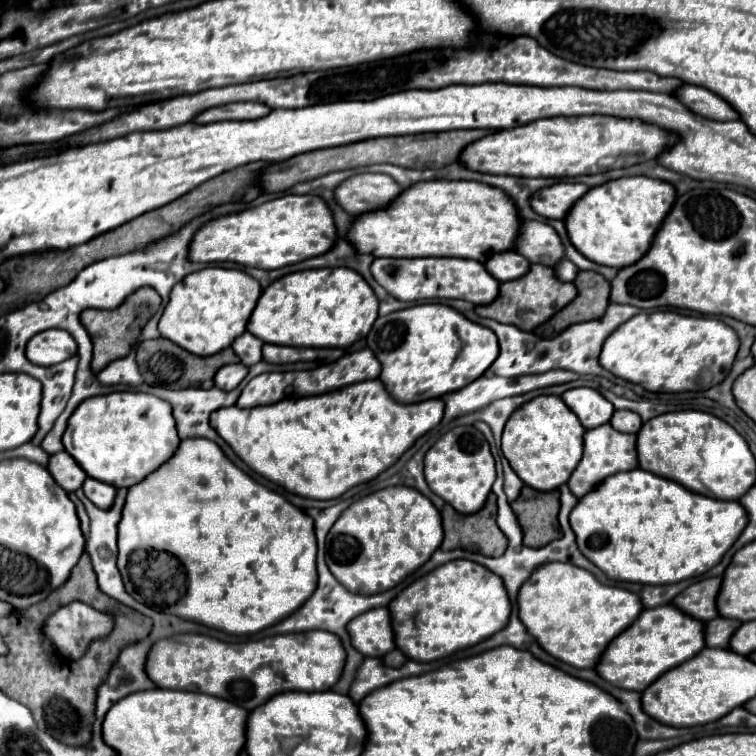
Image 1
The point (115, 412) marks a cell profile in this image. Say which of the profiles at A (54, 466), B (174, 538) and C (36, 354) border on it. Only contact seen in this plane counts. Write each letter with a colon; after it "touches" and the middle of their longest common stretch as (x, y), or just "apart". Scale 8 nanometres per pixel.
A: touches (76, 462)
B: touches (158, 466)
C: apart

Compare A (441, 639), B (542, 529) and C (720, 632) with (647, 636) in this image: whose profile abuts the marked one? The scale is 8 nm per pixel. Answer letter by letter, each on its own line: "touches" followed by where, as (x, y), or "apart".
A: apart
B: apart
C: touches (703, 635)

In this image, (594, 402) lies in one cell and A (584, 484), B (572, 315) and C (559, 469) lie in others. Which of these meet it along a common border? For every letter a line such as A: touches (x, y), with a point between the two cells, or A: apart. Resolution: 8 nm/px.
A: touches (597, 426)
B: apart
C: touches (572, 411)

